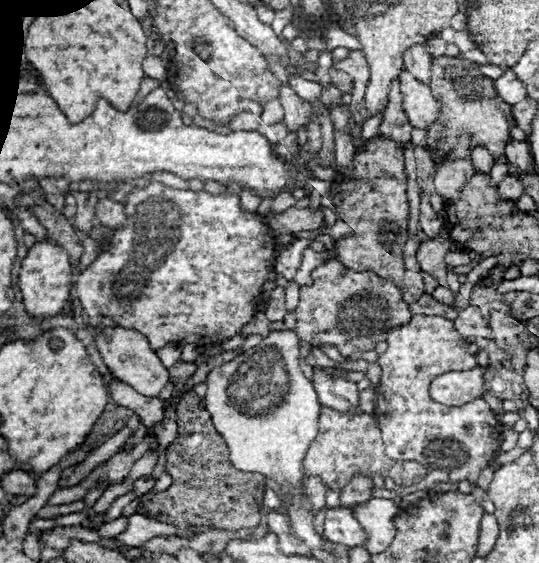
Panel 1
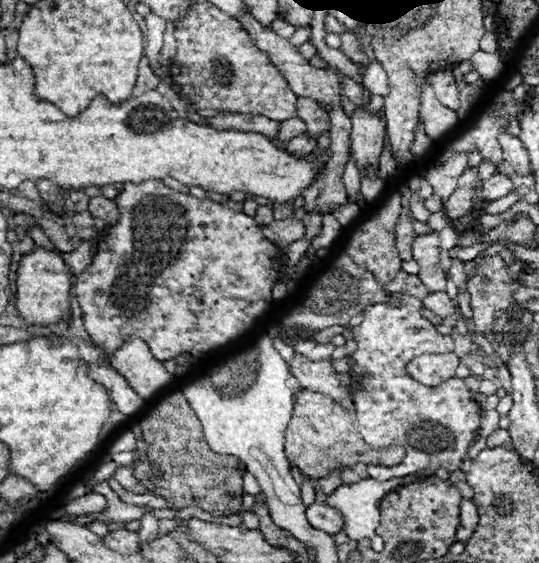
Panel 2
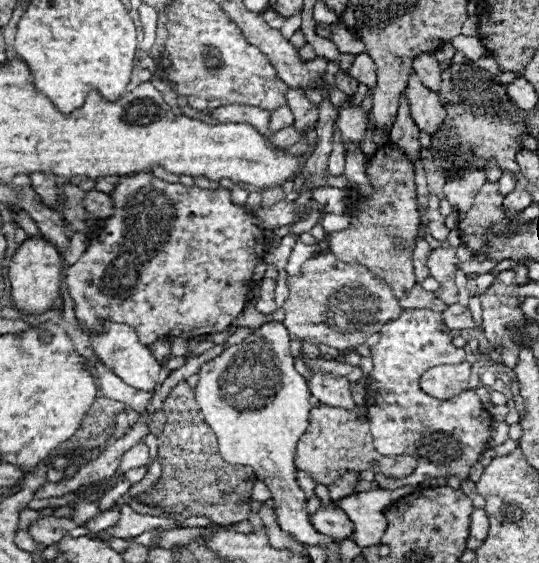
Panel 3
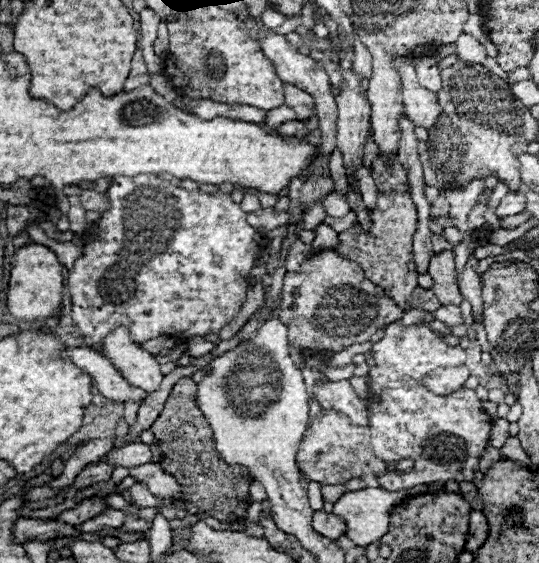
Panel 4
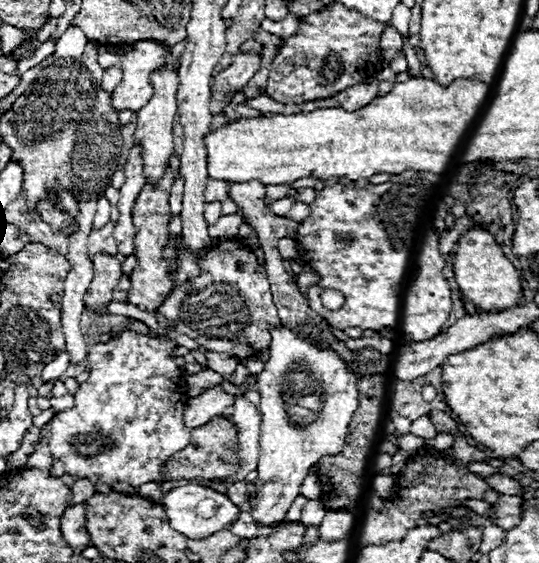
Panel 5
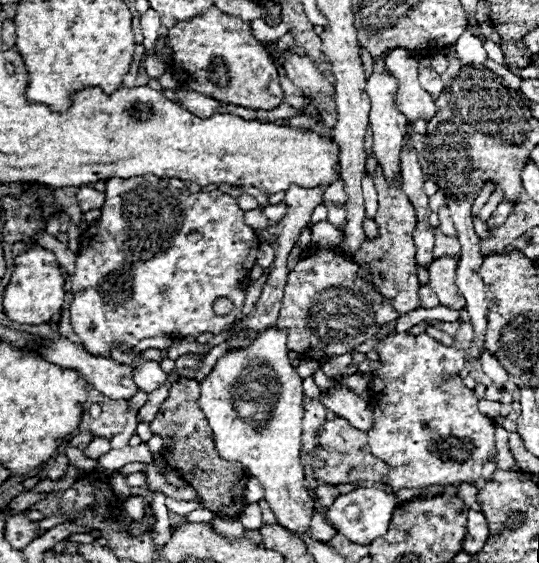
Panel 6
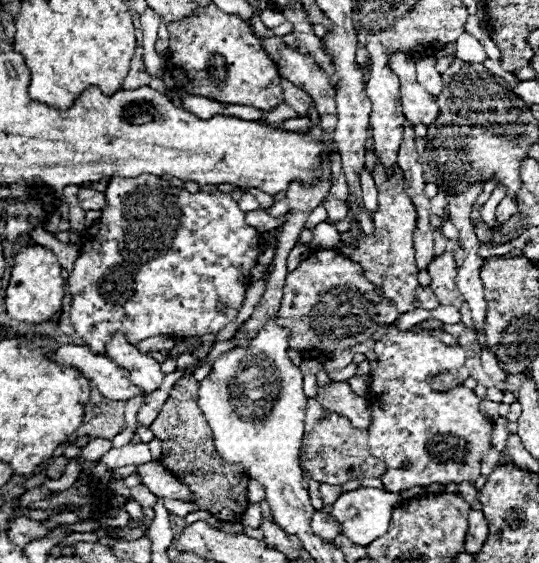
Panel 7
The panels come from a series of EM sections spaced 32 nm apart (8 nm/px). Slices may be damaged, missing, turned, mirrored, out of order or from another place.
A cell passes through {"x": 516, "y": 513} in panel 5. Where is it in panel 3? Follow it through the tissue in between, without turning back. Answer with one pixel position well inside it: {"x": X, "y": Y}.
{"x": 48, "y": 530}

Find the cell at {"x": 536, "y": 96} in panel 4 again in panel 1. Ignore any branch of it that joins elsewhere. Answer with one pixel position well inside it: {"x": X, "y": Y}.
{"x": 509, "y": 89}

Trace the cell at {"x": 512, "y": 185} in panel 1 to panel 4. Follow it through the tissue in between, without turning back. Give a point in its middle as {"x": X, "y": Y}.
{"x": 514, "y": 204}

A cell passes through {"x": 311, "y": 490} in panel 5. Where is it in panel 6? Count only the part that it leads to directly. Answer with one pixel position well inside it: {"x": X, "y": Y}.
{"x": 253, "y": 493}

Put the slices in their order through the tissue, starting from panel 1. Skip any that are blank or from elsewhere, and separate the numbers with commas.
1, 3, 2, 4, 7, 6, 5

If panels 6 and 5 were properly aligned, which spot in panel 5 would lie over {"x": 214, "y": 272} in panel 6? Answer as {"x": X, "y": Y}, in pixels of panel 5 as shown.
{"x": 340, "y": 266}

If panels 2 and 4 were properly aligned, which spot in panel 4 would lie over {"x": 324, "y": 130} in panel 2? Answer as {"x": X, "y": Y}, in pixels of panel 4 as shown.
{"x": 312, "y": 118}

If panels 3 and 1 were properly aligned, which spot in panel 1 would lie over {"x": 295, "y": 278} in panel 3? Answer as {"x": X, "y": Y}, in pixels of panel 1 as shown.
{"x": 305, "y": 285}

